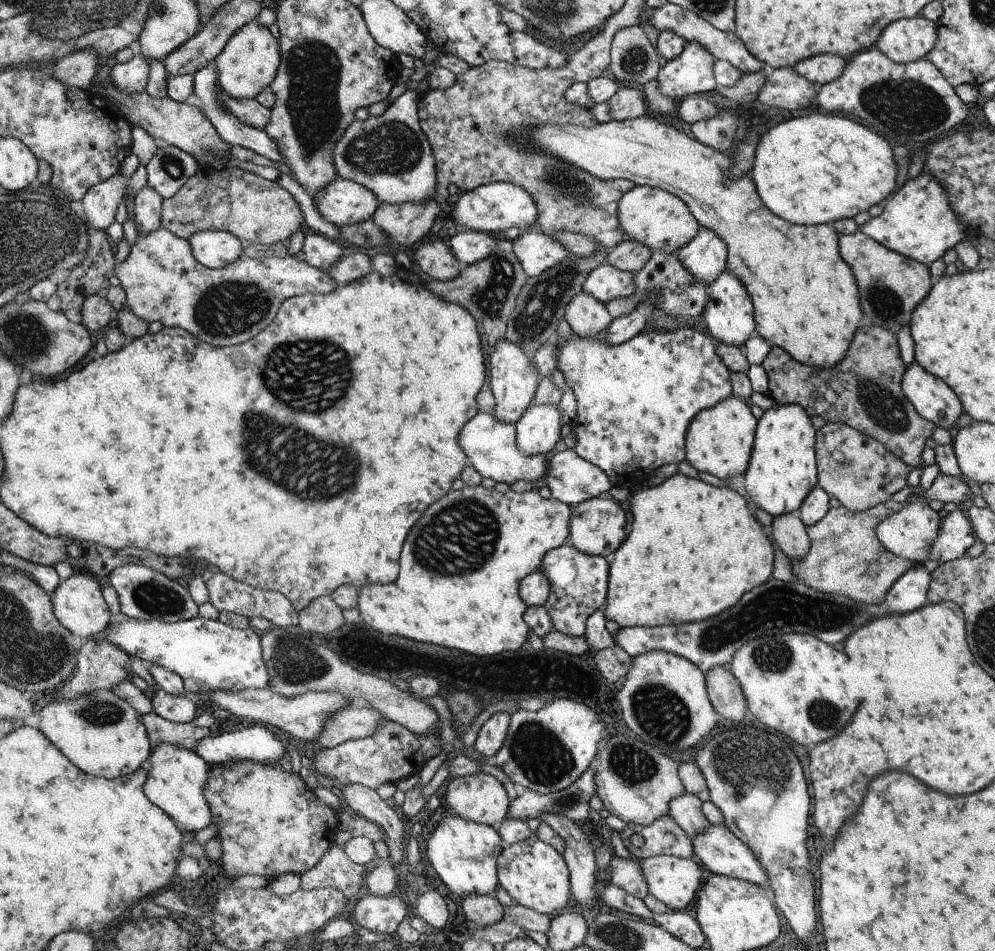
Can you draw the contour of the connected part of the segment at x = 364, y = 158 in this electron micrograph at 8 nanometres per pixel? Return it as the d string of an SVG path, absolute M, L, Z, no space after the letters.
M407 89L402 96L389 104L382 116L355 120L336 144L335 166L338 177L355 181L371 190L379 202L389 204L426 204L436 197L436 162L430 142L419 124L419 98L416 90Z

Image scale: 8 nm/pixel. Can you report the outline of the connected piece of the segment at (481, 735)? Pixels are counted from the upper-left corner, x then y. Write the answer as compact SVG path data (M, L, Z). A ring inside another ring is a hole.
M496 712L492 714L480 731L478 732L478 738L474 742L474 750L486 760L491 760L496 756L498 750L504 746L504 740L509 730L509 722L511 716L508 712Z

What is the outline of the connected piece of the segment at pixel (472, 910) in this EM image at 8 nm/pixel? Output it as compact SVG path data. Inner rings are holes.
M475 894L464 897L462 908L466 918L477 924L479 928L492 926L506 918L505 908L496 900L494 894L488 894L488 896Z

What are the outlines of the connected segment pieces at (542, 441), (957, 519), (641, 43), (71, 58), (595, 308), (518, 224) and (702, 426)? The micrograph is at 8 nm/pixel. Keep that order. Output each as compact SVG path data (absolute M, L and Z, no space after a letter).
M532 404L517 423L519 448L528 456L554 454L562 436L560 428L562 420L554 404Z
M958 509L948 512L946 518L940 520L940 531L930 548L930 560L946 563L964 557L975 542L968 518Z
M639 25L622 28L613 37L607 74L616 82L645 85L660 70L658 54Z
M86 48L84 52L72 52L56 61L56 66L49 71L50 78L67 85L68 88L91 90L92 80L99 70L100 60L98 54L92 48Z
M582 291L566 306L565 320L574 334L582 338L597 338L613 322L605 304Z
M492 182L461 195L452 212L452 221L458 230L500 235L509 228L518 228L521 232L532 226L539 219L539 208L534 198L526 189L512 182Z
M730 396L692 418L686 438L686 461L700 473L719 479L744 474L748 467L758 420L746 401Z

